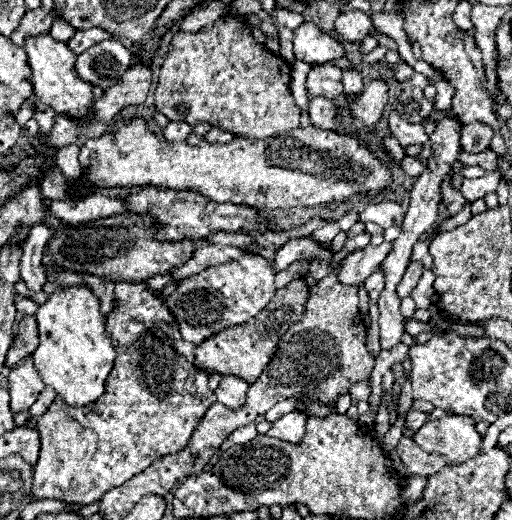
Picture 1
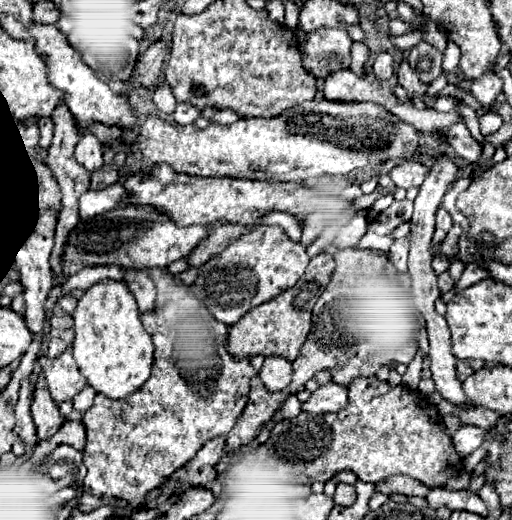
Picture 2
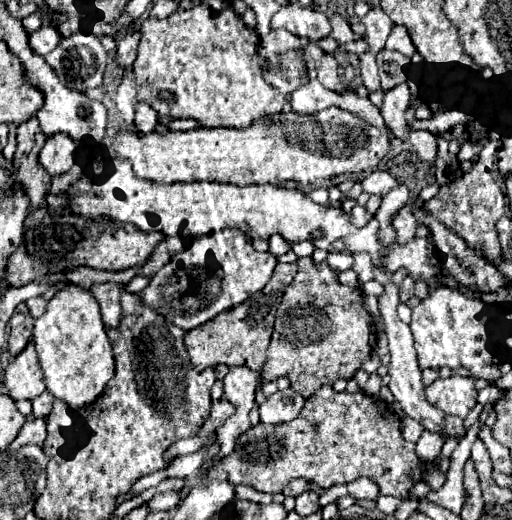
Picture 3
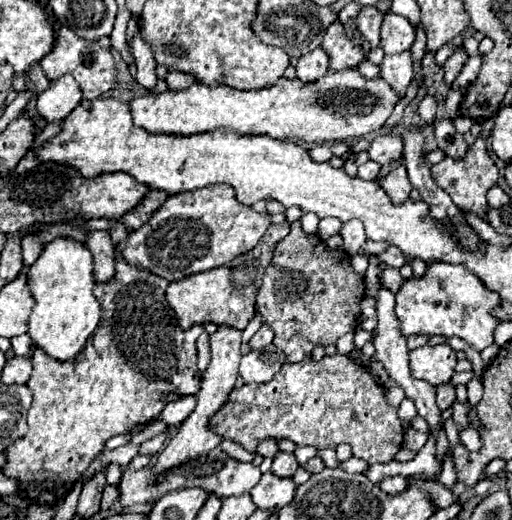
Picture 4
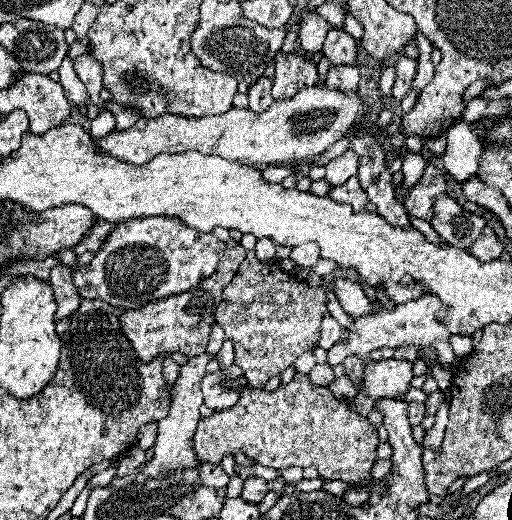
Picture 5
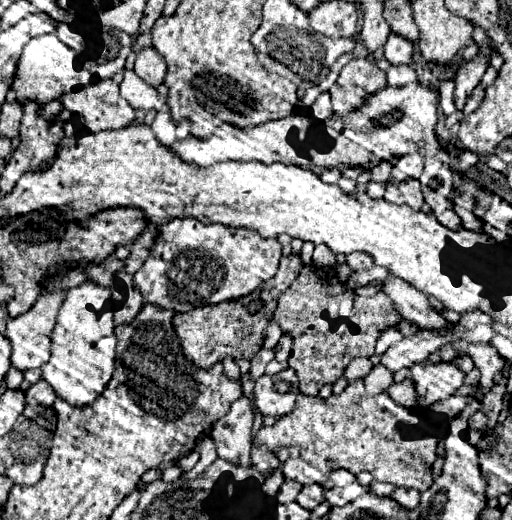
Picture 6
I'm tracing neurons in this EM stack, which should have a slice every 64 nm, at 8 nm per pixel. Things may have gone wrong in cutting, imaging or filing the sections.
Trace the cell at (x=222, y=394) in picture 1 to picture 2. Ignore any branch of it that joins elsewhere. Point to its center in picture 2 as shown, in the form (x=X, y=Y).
(x=277, y=374)

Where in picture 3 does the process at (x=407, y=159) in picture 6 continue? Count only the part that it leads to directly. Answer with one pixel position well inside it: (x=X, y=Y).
(x=379, y=182)

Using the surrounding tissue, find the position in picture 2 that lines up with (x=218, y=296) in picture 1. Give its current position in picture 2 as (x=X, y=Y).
(x=249, y=272)

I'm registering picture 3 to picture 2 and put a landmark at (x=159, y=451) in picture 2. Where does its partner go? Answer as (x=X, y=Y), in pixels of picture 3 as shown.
(x=120, y=455)

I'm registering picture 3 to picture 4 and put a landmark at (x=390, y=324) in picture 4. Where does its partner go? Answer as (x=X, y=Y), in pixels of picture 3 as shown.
(x=403, y=358)

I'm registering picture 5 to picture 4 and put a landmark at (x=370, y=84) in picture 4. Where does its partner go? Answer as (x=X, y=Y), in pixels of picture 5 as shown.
(x=320, y=102)

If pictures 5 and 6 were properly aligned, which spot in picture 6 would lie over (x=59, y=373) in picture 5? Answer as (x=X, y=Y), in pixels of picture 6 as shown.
(x=117, y=374)

